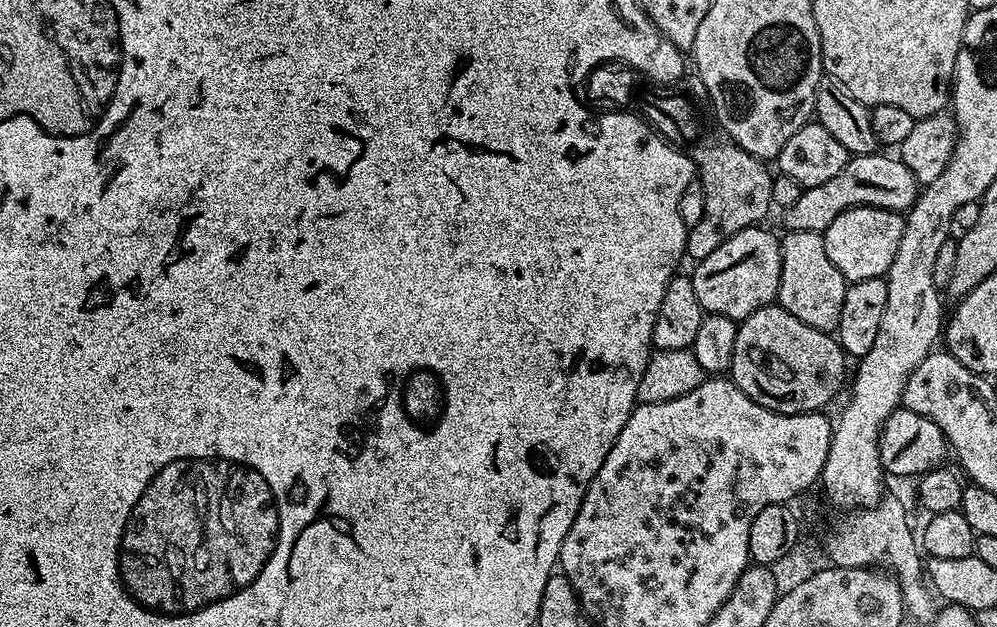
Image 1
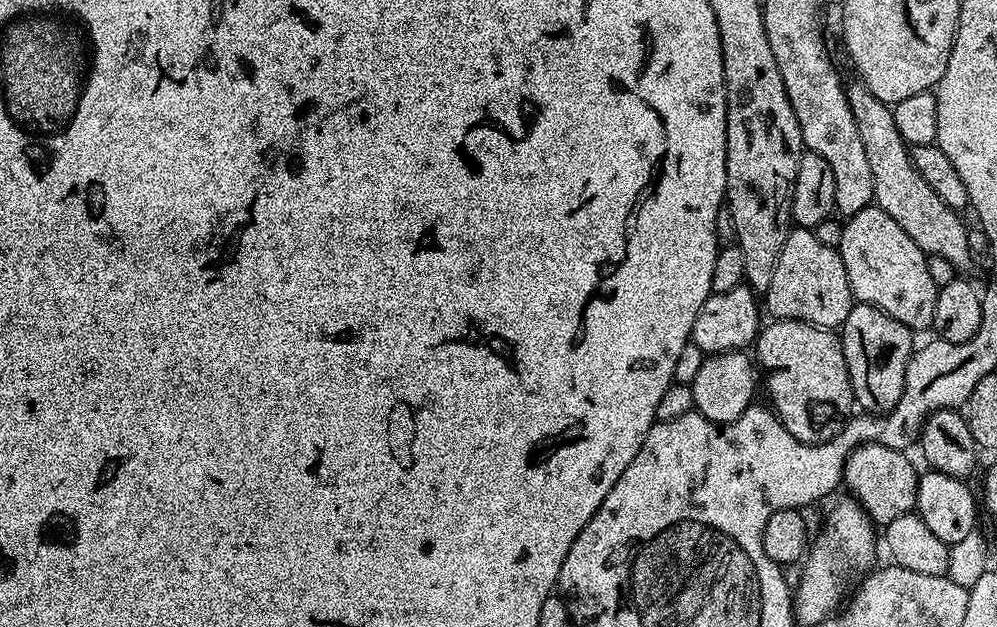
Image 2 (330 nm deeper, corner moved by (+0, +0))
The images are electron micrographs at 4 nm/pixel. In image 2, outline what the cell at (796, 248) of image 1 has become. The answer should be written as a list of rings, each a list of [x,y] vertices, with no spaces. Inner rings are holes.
[[[799,226],[793,227],[789,231],[786,242],[782,246],[782,254],[778,254],[778,266],[774,266],[774,278],[770,282],[770,290],[766,293],[766,312],[769,317],[778,319],[778,320],[801,320],[807,324],[817,324],[819,328],[830,328],[833,330],[839,329],[846,322],[846,318],[850,314],[854,303],[854,297],[852,291],[850,290],[850,282],[846,278],[846,266],[842,262],[839,251],[837,249],[826,246],[823,242],[818,242],[815,231],[810,228],[802,228]]]

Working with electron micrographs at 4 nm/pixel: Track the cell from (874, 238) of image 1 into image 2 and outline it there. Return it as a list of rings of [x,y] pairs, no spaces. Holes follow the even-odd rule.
[[[869,206],[858,210],[858,214],[847,217],[838,251],[846,266],[846,278],[850,282],[852,295],[859,303],[869,304],[890,314],[890,318],[902,322],[907,328],[932,328],[938,289],[934,278],[930,278],[928,256],[916,245],[914,238],[910,238],[910,234],[906,234],[906,230],[902,230],[902,226],[898,226],[898,222],[894,222],[894,218],[886,214],[886,210]]]

